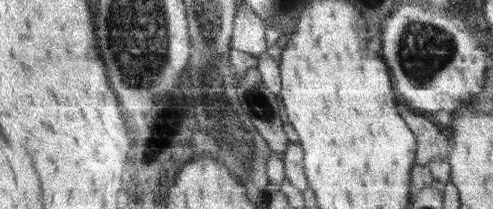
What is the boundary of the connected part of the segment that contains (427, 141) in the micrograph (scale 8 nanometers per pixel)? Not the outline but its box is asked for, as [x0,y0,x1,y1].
[400,104,452,165]

